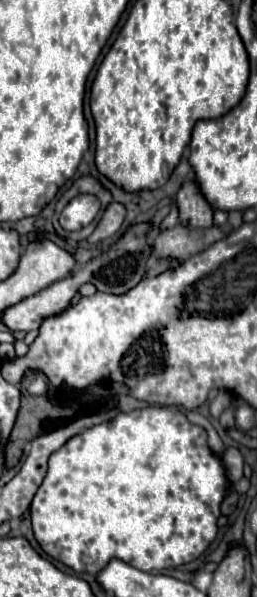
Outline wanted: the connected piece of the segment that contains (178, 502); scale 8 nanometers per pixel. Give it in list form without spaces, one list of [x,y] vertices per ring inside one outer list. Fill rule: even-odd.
[[[145,407],[145,409],[133,409],[129,413],[119,413],[117,417],[113,417],[107,423],[99,423],[75,437],[71,437],[59,451],[55,451],[49,459],[49,471],[31,503],[31,523],[33,523],[33,533],[35,539],[39,541],[41,549],[65,563],[67,567],[75,569],[75,571],[85,571],[85,573],[93,573],[97,575],[101,569],[105,569],[109,565],[111,559],[121,559],[141,571],[161,571],[161,569],[171,569],[171,567],[179,567],[179,565],[187,565],[191,561],[195,561],[199,555],[205,553],[205,549],[215,541],[219,529],[217,529],[217,519],[221,515],[221,503],[223,503],[223,495],[227,495],[227,487],[229,487],[229,479],[223,467],[223,461],[209,449],[207,443],[207,431],[199,425],[191,425],[185,415],[177,409],[171,407]]]

